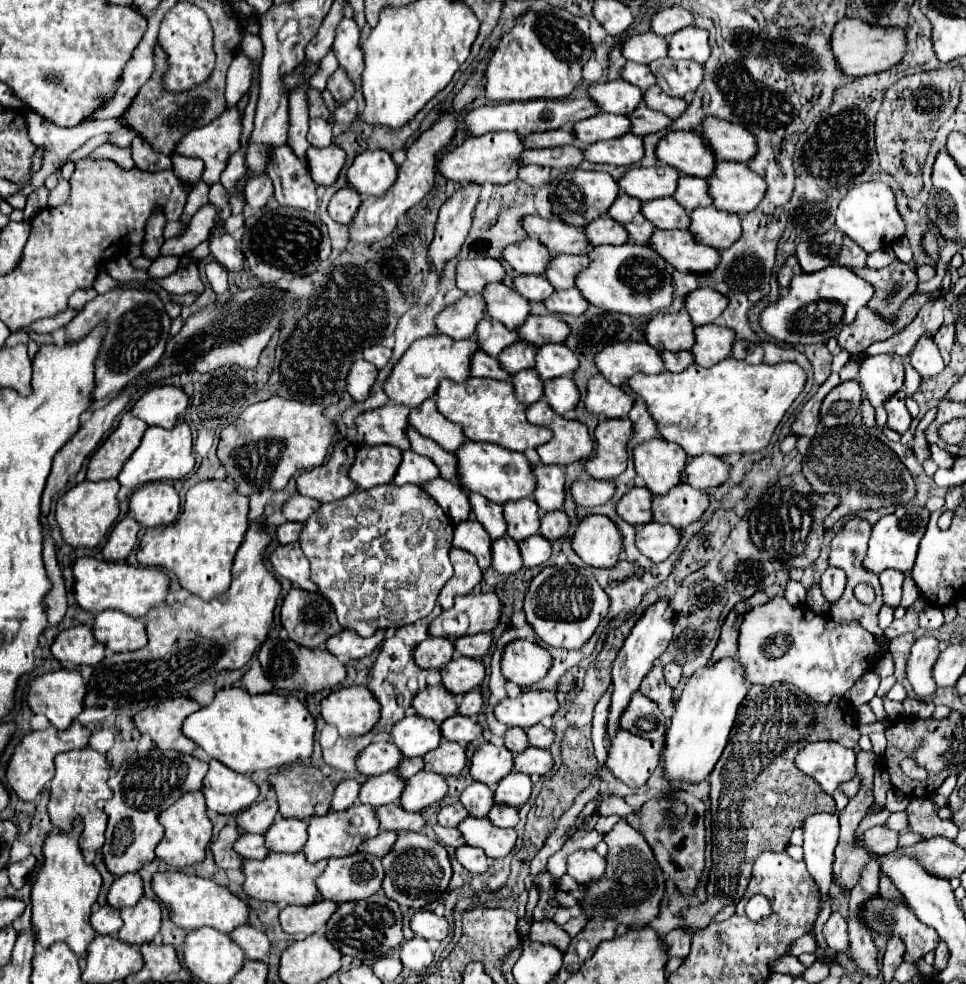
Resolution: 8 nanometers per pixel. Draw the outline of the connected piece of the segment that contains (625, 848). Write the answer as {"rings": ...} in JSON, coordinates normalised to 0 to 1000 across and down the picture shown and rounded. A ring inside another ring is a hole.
{"rings":[[[641,833],[635,839],[635,843],[624,850],[624,854],[630,860],[630,866],[626,870],[626,874],[628,874],[626,890],[622,890],[622,894],[614,894],[614,898],[601,900],[604,913],[599,915],[599,923],[608,931],[608,939],[604,943],[601,955],[612,959],[610,972],[616,967],[620,957],[633,955],[637,951],[637,943],[641,939],[672,941],[678,935],[678,931],[682,929],[682,921],[684,921],[684,915],[688,909],[688,890],[686,890],[684,882],[680,882],[680,874],[672,862],[670,854],[657,841],[653,841],[649,835]],[[639,933],[641,933],[641,939],[639,939]],[[626,939],[633,939],[633,941],[624,943]],[[606,947],[610,947],[612,953]]]}

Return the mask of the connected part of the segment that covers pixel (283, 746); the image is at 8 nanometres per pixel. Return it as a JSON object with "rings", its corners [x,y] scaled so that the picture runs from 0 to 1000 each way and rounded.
{"rings":[[[239,697],[227,701],[216,717],[196,726],[187,738],[187,744],[218,770],[247,787],[256,787],[318,772],[324,764],[326,732],[301,705],[274,703],[262,707],[252,699]]]}

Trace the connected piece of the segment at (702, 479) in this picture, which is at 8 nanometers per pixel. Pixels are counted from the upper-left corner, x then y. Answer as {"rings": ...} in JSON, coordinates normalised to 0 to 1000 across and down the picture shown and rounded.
{"rings":[[[730,461],[713,465],[707,478],[707,490],[715,492],[722,498],[736,500],[740,494],[748,492],[753,488],[755,474],[746,470],[742,463]]]}

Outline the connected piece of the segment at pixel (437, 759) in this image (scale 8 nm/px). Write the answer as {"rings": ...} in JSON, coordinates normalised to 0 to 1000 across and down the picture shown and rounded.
{"rings":[[[459,752],[450,762],[442,764],[438,772],[440,772],[440,783],[450,785],[454,789],[473,789],[483,776],[481,760],[473,754],[463,754],[463,752]]]}

